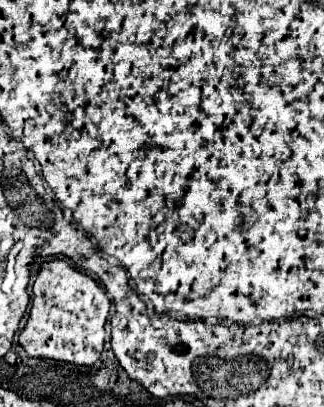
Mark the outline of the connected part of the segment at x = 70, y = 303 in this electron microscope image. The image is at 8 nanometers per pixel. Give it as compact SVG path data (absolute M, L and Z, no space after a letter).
M64 260L44 262L34 280L34 298L26 328L20 332L20 346L28 356L52 358L78 366L92 366L105 344L105 324L110 300L104 290L88 276L74 270Z

